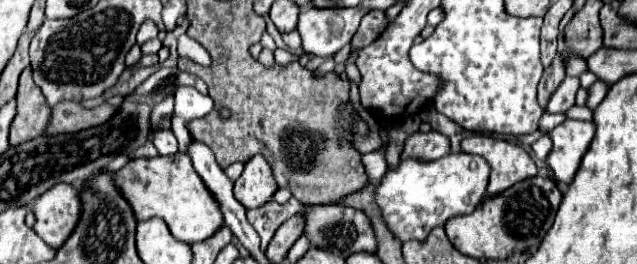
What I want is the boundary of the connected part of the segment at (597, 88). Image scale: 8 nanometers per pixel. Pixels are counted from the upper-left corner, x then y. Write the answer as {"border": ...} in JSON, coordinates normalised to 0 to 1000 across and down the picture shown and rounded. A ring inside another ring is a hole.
{"border":[[[939,303],[929,333],[926,333],[926,364],[923,364],[923,409],[936,409],[945,379],[948,379],[948,364],[954,356],[954,341],[958,341],[958,326],[951,318],[951,311],[945,311],[945,303]]]}

